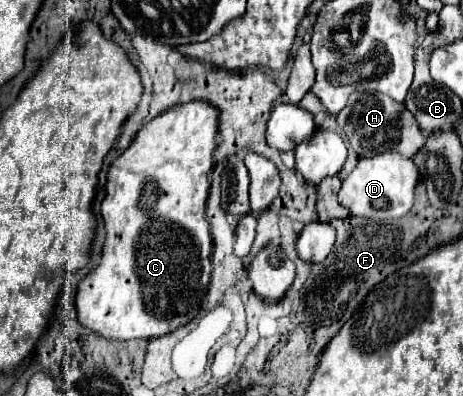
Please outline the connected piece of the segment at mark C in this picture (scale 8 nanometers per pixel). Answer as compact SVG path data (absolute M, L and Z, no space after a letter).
M187 102L187 104L177 104L169 108L165 114L159 114L151 122L147 122L135 136L135 140L129 144L129 148L113 160L109 172L107 172L107 186L105 186L105 200L101 204L101 214L105 220L107 228L107 238L103 246L103 260L101 264L81 280L79 292L77 292L77 310L79 310L79 322L93 332L101 334L107 340L131 340L131 338L155 338L169 334L177 330L179 326L191 322L201 308L201 302L205 298L209 278L211 278L211 232L209 232L209 222L205 218L205 208L207 208L207 196L209 196L209 172L213 168L213 150L217 148L215 136L217 136L217 124L219 124L219 112L207 104L207 102Z

